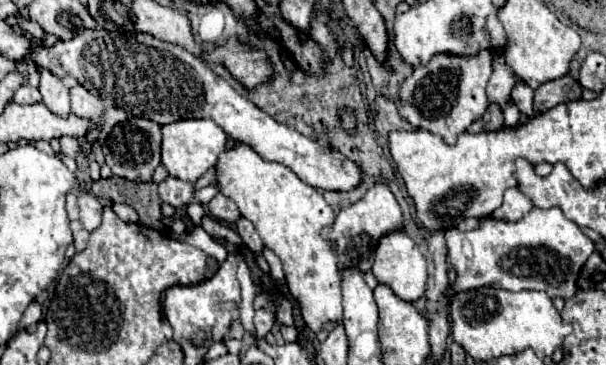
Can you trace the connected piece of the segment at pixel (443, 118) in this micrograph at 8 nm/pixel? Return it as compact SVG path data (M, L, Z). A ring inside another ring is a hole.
M480 51L476 57L456 57L456 55L438 55L428 65L416 67L410 77L404 79L400 87L400 115L412 127L430 131L446 145L454 145L458 135L464 133L476 119L488 109L486 85L492 73L492 61L488 51Z

